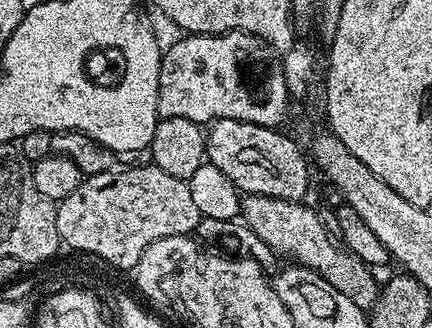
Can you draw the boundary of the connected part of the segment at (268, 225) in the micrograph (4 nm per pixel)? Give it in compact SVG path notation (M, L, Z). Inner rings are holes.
M246 193L241 200L241 220L246 224L265 246L269 246L276 252L292 256L294 263L300 268L312 268L325 282L329 282L353 306L364 310L370 310L379 297L380 281L375 281L376 273L361 258L344 250L337 240L326 232L323 225L323 216L315 213L313 209L306 208L306 203L298 200L282 200L265 194Z

